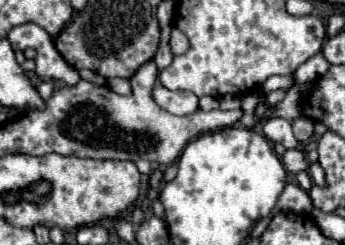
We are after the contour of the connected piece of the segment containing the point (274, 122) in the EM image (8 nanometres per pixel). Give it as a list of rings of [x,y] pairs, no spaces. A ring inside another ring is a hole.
[[[270,117],[264,123],[264,135],[266,139],[270,139],[272,143],[282,143],[286,149],[294,149],[298,147],[298,141],[292,133],[292,125],[288,119],[282,117]]]

